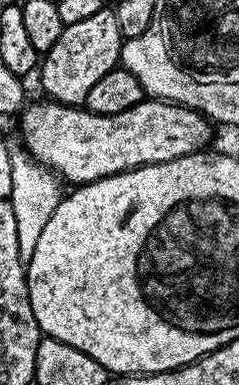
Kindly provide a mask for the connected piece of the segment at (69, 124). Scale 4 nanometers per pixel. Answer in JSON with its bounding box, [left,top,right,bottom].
[18,97,212,185]

